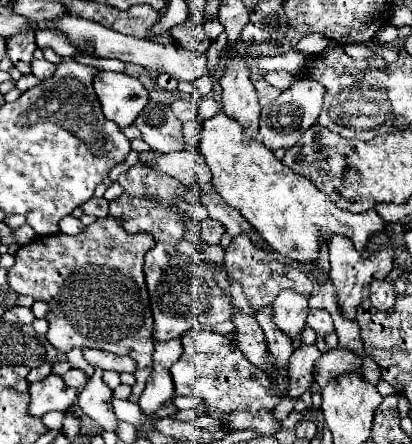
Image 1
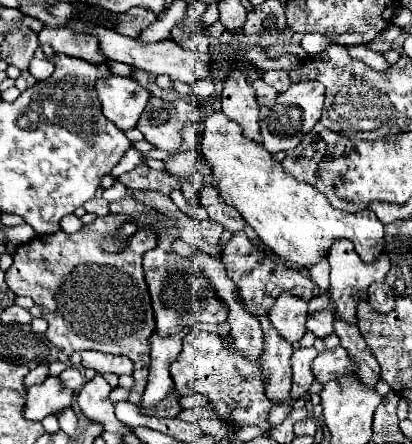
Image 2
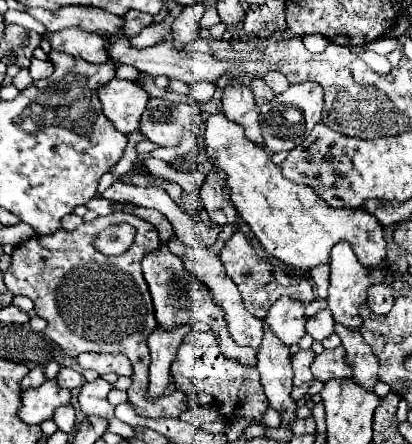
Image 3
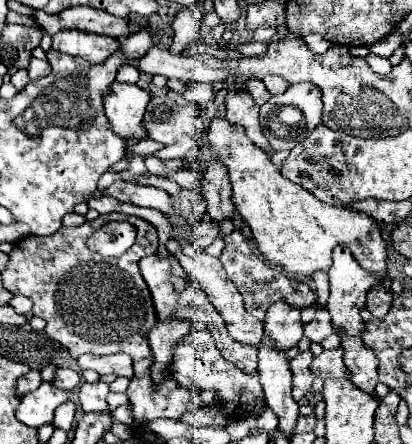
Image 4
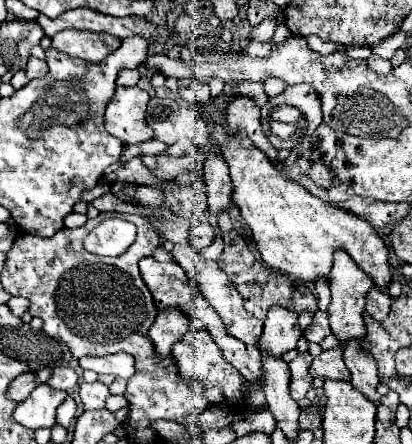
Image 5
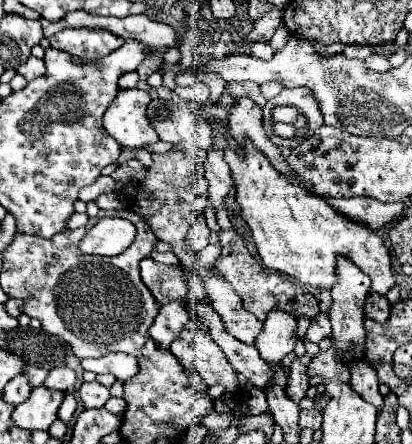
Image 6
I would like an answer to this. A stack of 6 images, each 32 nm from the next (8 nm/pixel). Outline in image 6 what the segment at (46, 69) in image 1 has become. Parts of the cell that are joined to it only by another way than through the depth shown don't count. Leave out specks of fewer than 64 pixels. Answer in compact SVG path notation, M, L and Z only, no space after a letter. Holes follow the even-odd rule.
M30 56L28 62L18 68L18 72L26 76L26 80L34 80L34 78L38 78L38 76L44 76L44 70L46 70L46 68L44 68L44 62L38 60L38 58L34 58L34 56Z

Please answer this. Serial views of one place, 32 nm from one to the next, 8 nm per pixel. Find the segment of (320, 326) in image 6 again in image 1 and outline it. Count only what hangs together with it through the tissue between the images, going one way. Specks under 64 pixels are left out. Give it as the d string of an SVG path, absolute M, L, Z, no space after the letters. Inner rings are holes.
M310 310L308 318L306 318L306 324L312 330L316 330L316 334L320 334L320 336L324 336L324 334L328 334L328 332L334 330L332 318L330 318L330 314L326 310Z

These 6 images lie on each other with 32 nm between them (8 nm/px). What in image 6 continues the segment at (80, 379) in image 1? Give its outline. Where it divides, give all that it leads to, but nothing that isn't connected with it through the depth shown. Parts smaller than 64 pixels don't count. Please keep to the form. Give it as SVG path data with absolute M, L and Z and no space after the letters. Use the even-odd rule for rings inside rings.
M54 368L54 370L50 370L44 386L52 388L52 390L68 392L68 390L72 390L74 382L76 382L76 372L74 370L70 370L70 368Z

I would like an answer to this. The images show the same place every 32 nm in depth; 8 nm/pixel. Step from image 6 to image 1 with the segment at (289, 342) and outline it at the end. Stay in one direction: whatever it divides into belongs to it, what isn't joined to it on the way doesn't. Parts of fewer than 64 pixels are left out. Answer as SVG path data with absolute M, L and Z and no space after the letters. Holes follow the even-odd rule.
M284 290L274 300L274 320L276 326L286 332L290 338L296 338L306 324L308 316L308 296L300 296L298 292Z

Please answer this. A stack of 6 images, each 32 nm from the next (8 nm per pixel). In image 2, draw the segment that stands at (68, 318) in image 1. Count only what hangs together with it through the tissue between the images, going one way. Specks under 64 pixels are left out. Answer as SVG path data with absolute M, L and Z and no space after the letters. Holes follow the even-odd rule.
M102 216L96 218L92 224L86 224L80 232L76 234L66 234L66 232L56 232L50 236L36 236L34 240L30 240L28 244L18 246L18 250L14 252L14 264L6 270L6 284L12 292L16 292L18 296L30 296L36 304L42 304L44 310L44 320L48 322L48 330L46 330L46 338L60 348L64 354L72 354L74 350L102 350L102 352L110 352L110 354L124 354L128 356L134 363L134 388L130 390L130 402L138 406L140 412L149 416L178 416L180 406L178 406L178 394L172 390L172 394L167 396L159 409L142 408L141 397L144 392L144 386L147 384L150 362L146 358L150 358L150 336L154 332L154 314L152 314L152 306L150 306L150 294L144 282L144 272L142 272L142 258L148 250L152 250L156 246L156 234L148 228L140 228L134 236L130 236L126 240L126 246L120 252L104 252L104 248L100 248L102 240L108 240L108 236L118 236L120 226L128 220L128 216Z

